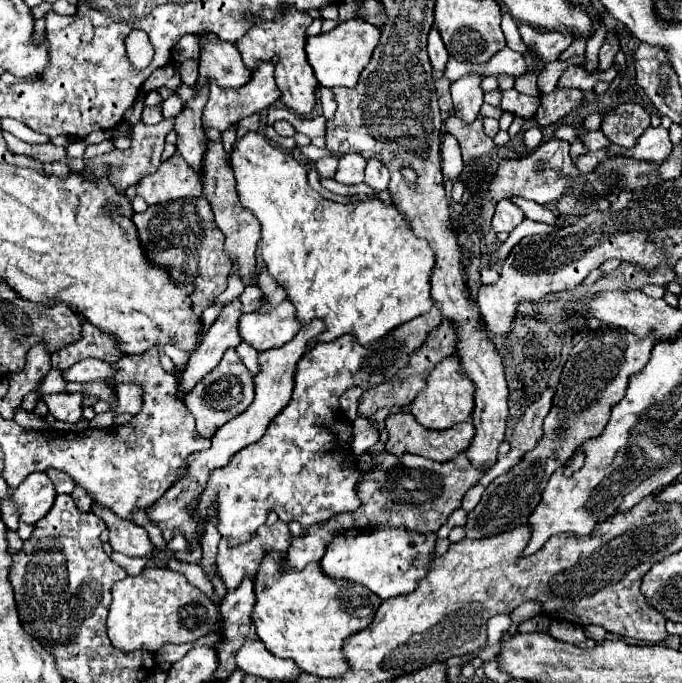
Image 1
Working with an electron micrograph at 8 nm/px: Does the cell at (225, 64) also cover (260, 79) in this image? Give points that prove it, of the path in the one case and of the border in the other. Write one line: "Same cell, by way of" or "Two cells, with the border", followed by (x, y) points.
Two cells, with the border (208, 86), (210, 82), (216, 82), (216, 86), (222, 87), (224, 90), (244, 87), (245, 83), (251, 79), (252, 70)

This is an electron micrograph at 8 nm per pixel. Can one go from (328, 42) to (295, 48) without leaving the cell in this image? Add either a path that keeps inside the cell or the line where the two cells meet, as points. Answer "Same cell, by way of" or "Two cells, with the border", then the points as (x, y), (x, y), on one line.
Two cells, with the border (308, 37), (305, 41), (305, 53), (320, 86)

